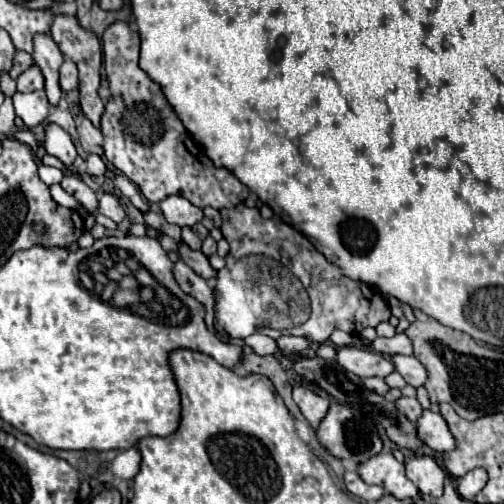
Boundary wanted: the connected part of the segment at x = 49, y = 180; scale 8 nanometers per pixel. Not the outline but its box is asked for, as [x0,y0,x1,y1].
[38,164,64,186]

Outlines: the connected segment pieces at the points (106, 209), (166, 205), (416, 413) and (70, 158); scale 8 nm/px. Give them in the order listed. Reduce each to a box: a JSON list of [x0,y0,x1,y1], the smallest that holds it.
[[98,194,126,222],[160,196,204,226],[396,396,422,422],[42,124,76,166]]

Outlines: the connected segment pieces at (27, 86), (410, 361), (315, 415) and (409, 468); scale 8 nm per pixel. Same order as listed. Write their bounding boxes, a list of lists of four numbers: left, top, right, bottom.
[[18,66,44,92],[392,356,428,388],[292,386,330,428],[406,456,444,496]]

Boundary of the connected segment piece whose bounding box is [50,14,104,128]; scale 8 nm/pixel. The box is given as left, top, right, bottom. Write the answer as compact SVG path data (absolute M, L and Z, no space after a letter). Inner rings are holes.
M56 14L54 24L52 24L52 38L58 44L58 48L62 50L66 60L72 60L78 66L78 80L80 80L80 108L86 114L86 118L100 128L100 118L104 114L104 102L98 96L98 86L100 86L100 68L102 68L102 50L100 50L100 42L98 38L90 32L84 30L74 16L66 16L66 14Z

